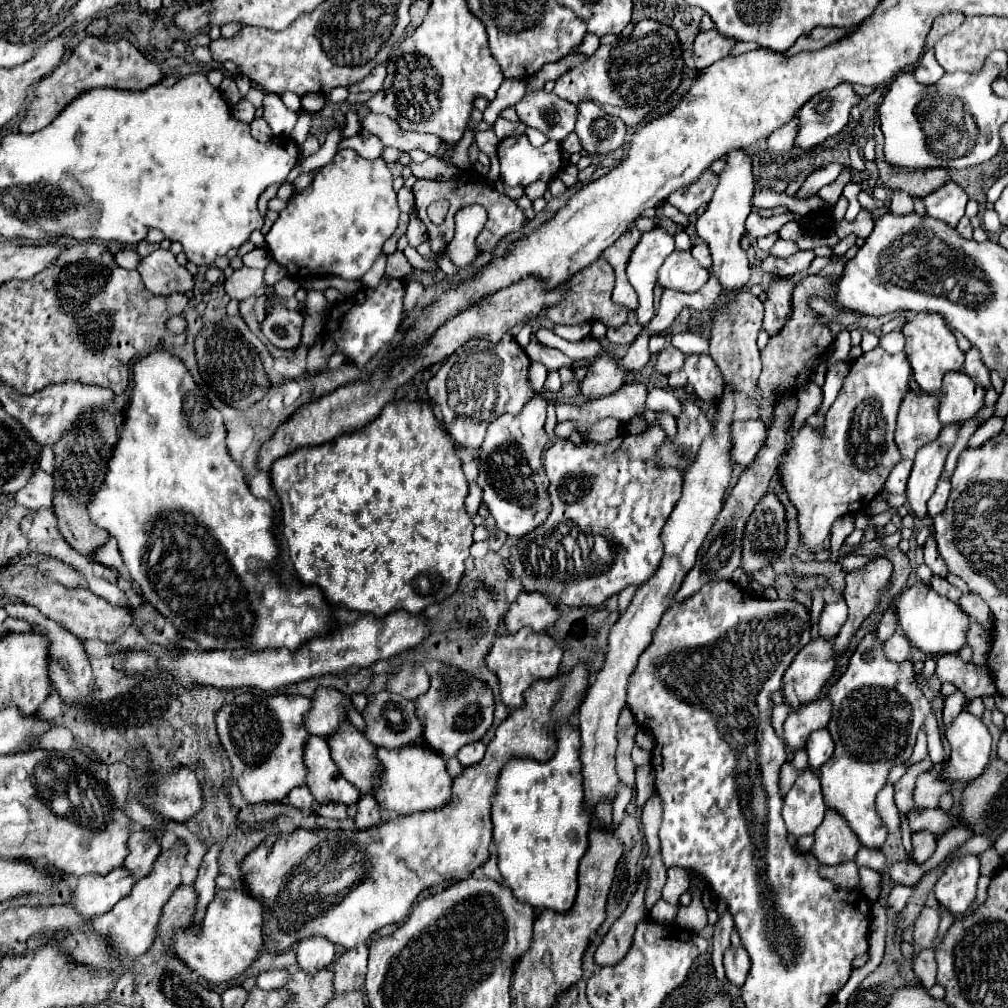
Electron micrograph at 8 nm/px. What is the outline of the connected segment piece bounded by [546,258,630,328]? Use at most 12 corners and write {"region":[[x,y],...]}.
{"region":[[606,260],[574,274],[570,296],[546,310],[554,324],[626,324]]}

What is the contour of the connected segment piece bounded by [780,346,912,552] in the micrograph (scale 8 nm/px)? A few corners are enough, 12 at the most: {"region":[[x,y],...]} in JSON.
{"region":[[864,352],[780,466],[810,552],[900,462],[904,352]]}

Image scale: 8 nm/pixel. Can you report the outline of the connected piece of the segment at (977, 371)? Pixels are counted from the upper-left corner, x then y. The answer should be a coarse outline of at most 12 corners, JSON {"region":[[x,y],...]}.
{"region":[[976,348],[966,354],[964,372],[984,390],[990,388],[990,370]]}

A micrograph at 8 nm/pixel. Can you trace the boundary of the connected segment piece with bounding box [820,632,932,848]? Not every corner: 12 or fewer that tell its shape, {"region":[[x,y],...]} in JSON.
{"region":[[860,640],[828,692],[826,806],[866,848],[874,798],[912,756],[930,700],[910,660]]}

